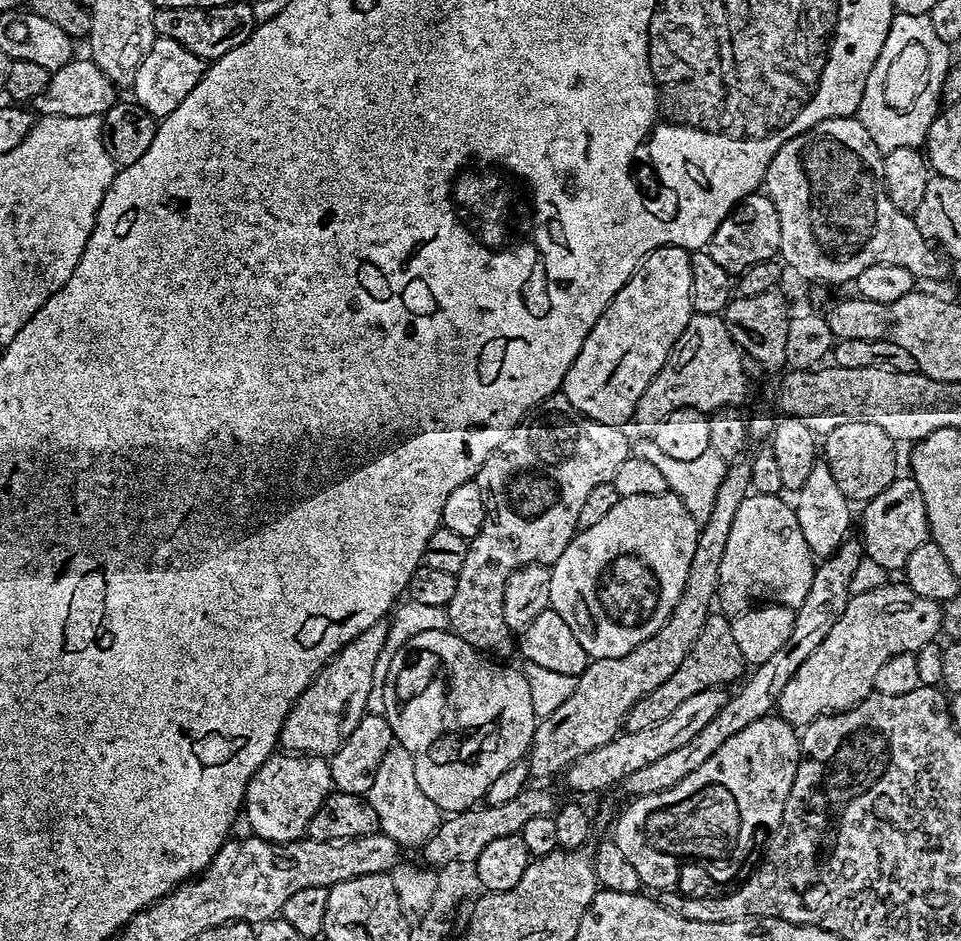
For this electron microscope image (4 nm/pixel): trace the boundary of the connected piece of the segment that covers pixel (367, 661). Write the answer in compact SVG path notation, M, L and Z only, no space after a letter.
M387 619L375 621L358 633L316 671L316 676L305 686L292 703L292 708L280 727L281 749L306 756L333 756L342 742L367 713L367 694L373 688L371 675L379 651L383 649L388 632Z

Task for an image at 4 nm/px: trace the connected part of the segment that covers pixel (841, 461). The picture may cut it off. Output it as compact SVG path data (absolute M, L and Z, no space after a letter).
M836 422L831 425L828 437L822 440L822 460L828 465L838 490L849 502L867 502L874 499L898 475L896 469L897 441L886 434L874 422Z

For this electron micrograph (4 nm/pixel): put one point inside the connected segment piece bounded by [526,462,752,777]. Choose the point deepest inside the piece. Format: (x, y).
(591, 715)

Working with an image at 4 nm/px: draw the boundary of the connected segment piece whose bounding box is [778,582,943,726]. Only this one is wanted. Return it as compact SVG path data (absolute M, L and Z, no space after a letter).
M889 582L878 590L852 596L846 610L830 626L830 634L798 670L782 690L778 699L778 714L787 724L803 726L830 712L852 708L874 691L874 674L894 654L915 652L933 643L942 632L941 601L914 594L907 583Z

